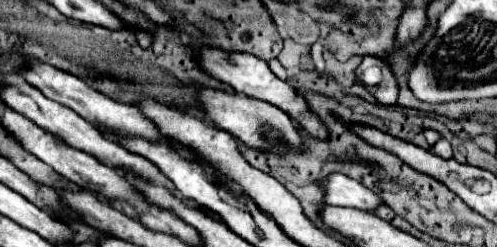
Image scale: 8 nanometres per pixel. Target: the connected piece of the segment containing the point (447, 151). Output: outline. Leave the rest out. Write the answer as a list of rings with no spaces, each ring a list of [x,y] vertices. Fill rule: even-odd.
[[[439,138],[439,140],[431,146],[431,150],[433,150],[437,156],[441,156],[441,158],[451,158],[451,144],[449,144],[447,138]]]

